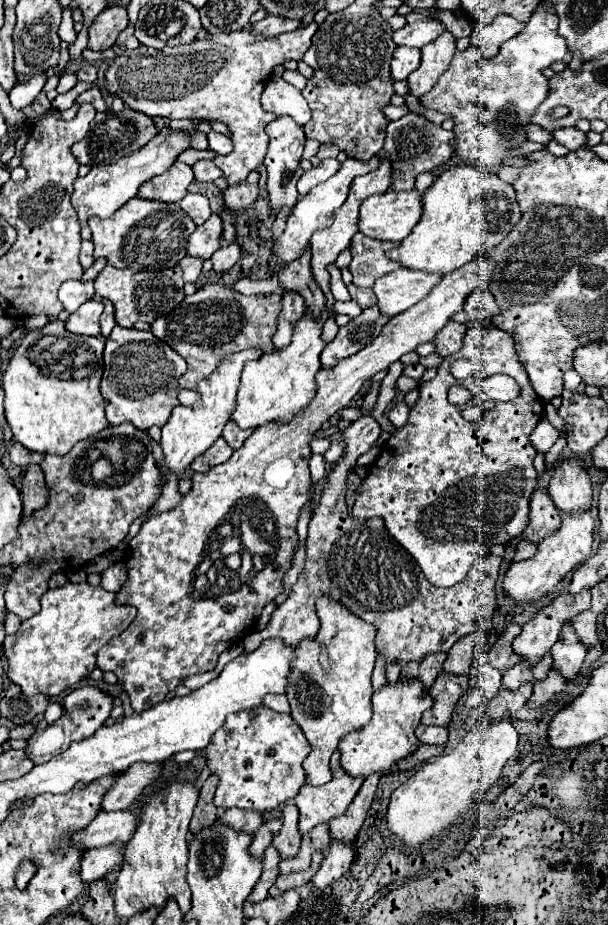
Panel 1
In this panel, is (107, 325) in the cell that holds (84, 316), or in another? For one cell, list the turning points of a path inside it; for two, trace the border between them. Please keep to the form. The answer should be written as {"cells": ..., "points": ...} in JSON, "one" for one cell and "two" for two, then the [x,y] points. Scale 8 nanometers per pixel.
{"cells":"two","points":[[98,298],[99,301],[103,304],[103,312],[99,319],[99,323],[101,326],[101,335]]}

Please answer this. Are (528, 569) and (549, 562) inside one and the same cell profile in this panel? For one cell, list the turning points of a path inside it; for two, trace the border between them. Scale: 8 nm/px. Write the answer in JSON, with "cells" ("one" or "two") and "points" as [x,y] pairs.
{"cells":"one","points":[[538,569]]}

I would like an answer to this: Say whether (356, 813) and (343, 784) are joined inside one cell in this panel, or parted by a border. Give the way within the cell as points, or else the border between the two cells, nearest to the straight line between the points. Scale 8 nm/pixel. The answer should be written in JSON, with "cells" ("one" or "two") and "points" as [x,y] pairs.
{"cells":"two","points":[[328,823],[331,819],[335,819],[336,816],[344,815],[354,796],[360,791],[365,777]]}

